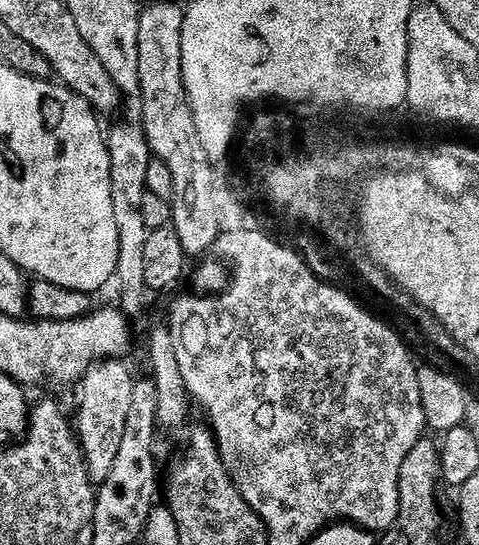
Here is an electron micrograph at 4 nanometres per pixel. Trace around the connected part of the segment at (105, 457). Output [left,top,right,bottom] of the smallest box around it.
[75,359,135,485]

